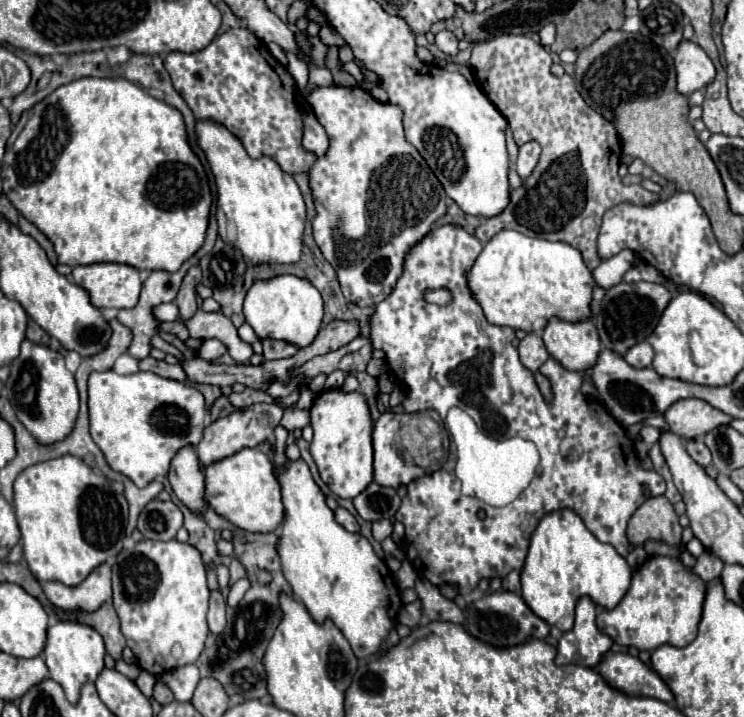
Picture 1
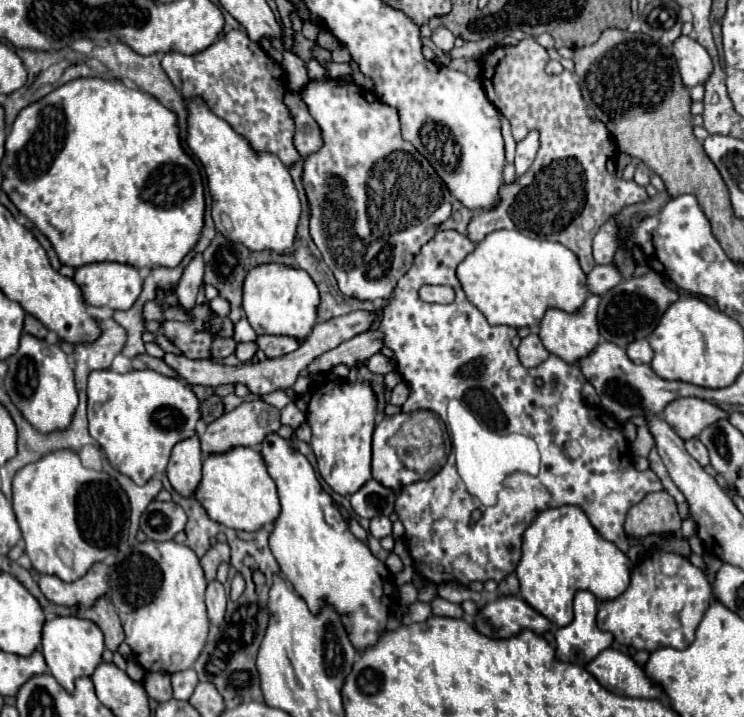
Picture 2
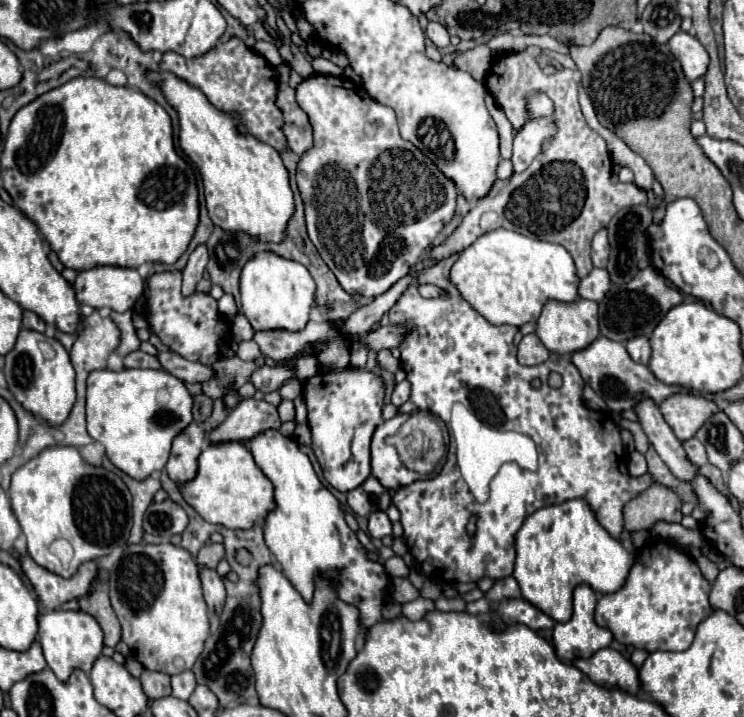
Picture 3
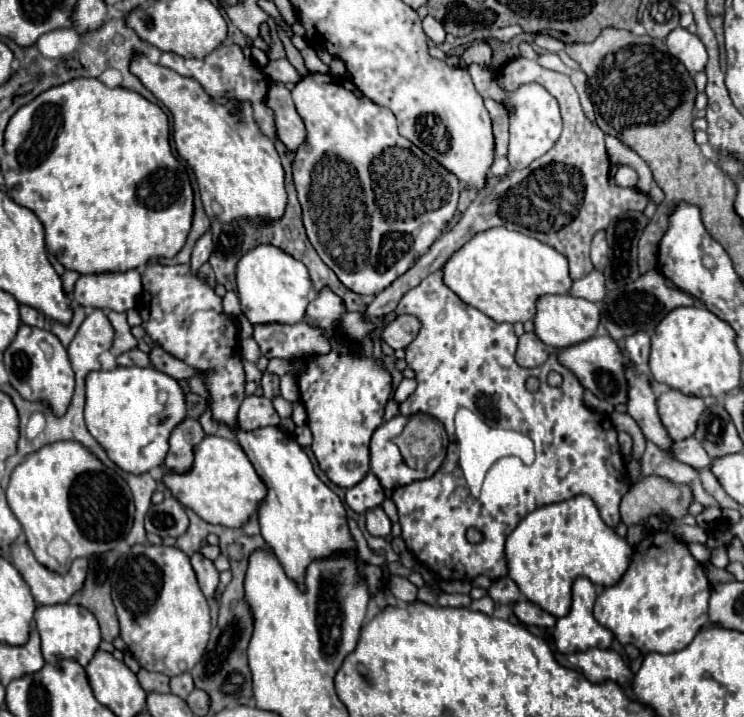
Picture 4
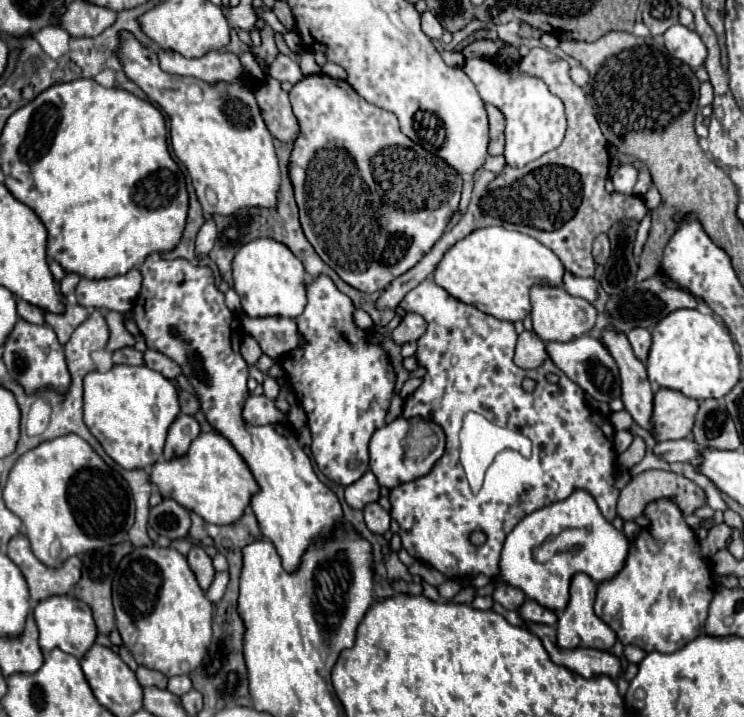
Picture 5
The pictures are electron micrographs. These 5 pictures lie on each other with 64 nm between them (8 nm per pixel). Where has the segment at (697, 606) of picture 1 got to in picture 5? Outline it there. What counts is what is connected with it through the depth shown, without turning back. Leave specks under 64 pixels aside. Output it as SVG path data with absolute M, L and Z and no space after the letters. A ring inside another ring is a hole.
M656 500L650 502L646 512L650 526L644 528L638 538L630 546L630 554L626 558L624 568L612 578L600 584L596 594L596 616L606 622L618 636L618 640L626 644L638 644L646 652L656 650L662 654L672 654L692 642L702 630L708 616L708 604L714 594L714 582L710 564L698 556L698 542L694 538L692 528L684 522L682 512L672 500Z

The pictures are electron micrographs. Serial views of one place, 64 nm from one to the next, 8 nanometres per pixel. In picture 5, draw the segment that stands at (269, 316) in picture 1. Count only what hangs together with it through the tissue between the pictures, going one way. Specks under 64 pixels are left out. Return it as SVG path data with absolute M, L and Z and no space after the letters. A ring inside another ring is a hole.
M258 238L248 242L238 250L232 262L232 272L234 272L234 290L238 292L242 300L242 310L250 318L266 318L268 314L272 316L282 316L282 318L298 318L304 312L306 306L306 270L302 262L280 242L270 240L270 238Z

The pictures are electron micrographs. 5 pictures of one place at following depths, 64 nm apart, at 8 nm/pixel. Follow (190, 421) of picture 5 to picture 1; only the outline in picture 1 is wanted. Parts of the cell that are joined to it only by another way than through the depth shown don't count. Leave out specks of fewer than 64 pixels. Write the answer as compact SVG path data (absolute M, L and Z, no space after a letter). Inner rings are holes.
M192 446L182 448L174 456L168 480L178 500L190 512L194 512L196 516L202 516L206 512L208 502L204 502L204 474L198 466L198 458Z

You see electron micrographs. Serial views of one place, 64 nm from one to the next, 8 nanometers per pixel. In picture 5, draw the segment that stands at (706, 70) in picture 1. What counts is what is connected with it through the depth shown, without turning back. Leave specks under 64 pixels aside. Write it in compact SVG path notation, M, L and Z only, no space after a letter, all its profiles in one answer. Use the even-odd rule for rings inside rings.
M674 24L664 32L664 44L666 50L680 58L684 64L692 66L692 70L698 70L704 66L706 60L706 46L700 40L700 36L692 30L688 30L682 24Z

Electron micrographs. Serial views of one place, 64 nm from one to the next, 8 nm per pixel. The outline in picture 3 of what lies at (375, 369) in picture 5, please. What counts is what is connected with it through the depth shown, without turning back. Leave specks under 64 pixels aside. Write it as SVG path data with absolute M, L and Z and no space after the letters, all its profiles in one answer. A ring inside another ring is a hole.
M338 370L318 374L306 380L304 400L308 406L308 426L312 430L312 450L320 462L326 482L338 492L354 490L370 476L370 438L376 426L382 422L382 400L384 400L382 380L376 374L362 370Z

